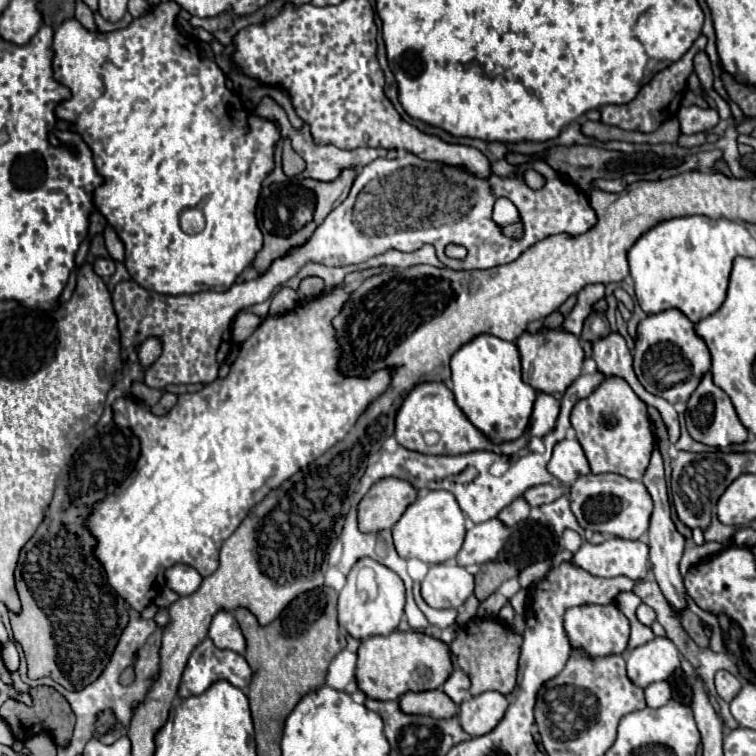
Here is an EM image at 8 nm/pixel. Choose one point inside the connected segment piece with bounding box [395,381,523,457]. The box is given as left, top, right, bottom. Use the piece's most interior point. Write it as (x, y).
(430, 406)

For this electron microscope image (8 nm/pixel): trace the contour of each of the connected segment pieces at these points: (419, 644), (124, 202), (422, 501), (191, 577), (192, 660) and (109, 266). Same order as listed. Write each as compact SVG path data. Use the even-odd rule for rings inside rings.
M393 631L391 635L377 635L361 641L357 651L357 683L359 689L371 699L399 699L409 691L439 689L453 673L451 649L439 637L431 637L419 631Z
M175 1L159 3L157 7L149 9L145 15L141 15L141 17L133 19L127 27L123 27L123 29L115 29L115 31L109 31L109 33L101 33L101 31L87 31L87 29L85 29L77 19L63 21L63 23L57 27L55 37L53 37L53 51L55 51L55 55L53 55L53 71L55 71L55 79L57 79L61 85L67 85L67 87L71 89L71 99L73 99L73 101L61 101L61 103L55 107L55 115L57 115L57 119L69 121L69 123L71 123L71 131L79 133L79 135L85 139L85 143L89 145L89 149L93 151L93 161L95 161L97 173L103 177L103 183L93 191L93 205L95 205L95 207L97 207L97 211L107 219L107 223L115 229L117 237L121 239L121 243L123 243L123 247L125 247L125 261L123 261L123 263L125 263L125 267L127 267L129 275L131 275L131 277L133 277L141 287L145 287L145 289L149 289L149 291L155 291L155 293L163 293L163 295L185 295L185 293L199 293L199 291L207 291L207 289L223 293L223 291L227 291L227 289L235 283L235 279L243 273L243 269L245 269L245 267L255 259L257 251L261 251L261 247L263 247L263 235L261 235L261 231L259 231L259 227L257 227L257 219L255 219L255 205L257 205L257 199L259 199L259 193L261 193L261 181L263 181L263 179L271 173L271 169L273 169L273 149L275 149L275 143L279 141L279 129L277 129L277 125L275 125L275 123L271 123L271 121L267 121L267 119L261 119L261 117L257 117L255 113L247 113L247 111L245 111L245 105L243 105L243 101L239 99L239 95L231 93L231 91L225 87L225 77L223 77L221 69L215 65L215 61L211 61L211 59L207 59L207 57L203 57L203 55L201 55L199 45L195 43L195 39L193 39L193 37L191 37L191 39L187 39L179 29L175 29L175 17L177 17L177 13L179 13L179 5L177 5ZM201 199L207 199L207 201L205 201L205 207L203 207L203 215L205 215L205 229L203 229L203 233L187 235L187 233L183 233L183 231L181 231L181 227L179 227L179 215L181 215L181 211L185 211L185 209L197 207L197 205L201 203ZM171 261L175 261L175 265L177 265L177 263L181 263L181 265L189 265L189 267L193 267L193 269L201 269L201 271L219 271L219 273L171 273Z
M429 491L421 497L417 497L415 503L407 507L403 517L393 527L393 543L397 553L403 559L417 557L429 565L445 563L449 559L455 559L459 553L463 539L465 539L465 517L463 511L457 505L457 499L449 491Z
M173 565L165 571L165 579L177 595L191 595L199 589L203 577L189 565Z
M205 639L193 649L187 661L183 679L179 683L179 697L201 695L219 679L225 679L239 689L247 689L251 681L251 669L243 655L217 649L211 639Z
M97 257L97 259L93 261L93 269L95 269L95 273L97 273L99 277L109 279L109 277L115 273L115 263L113 263L113 259Z

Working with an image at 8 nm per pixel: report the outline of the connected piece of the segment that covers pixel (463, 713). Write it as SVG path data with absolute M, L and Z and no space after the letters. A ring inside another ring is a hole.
M487 691L477 697L471 697L465 703L461 703L461 707L459 707L461 709L459 711L461 727L471 737L487 735L503 719L507 707L509 707L507 697L497 691Z

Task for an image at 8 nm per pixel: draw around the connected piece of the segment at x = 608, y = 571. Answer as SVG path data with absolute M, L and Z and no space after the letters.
M607 537L601 545L583 543L573 557L573 565L597 577L625 575L633 581L643 581L651 569L649 545L617 537Z

